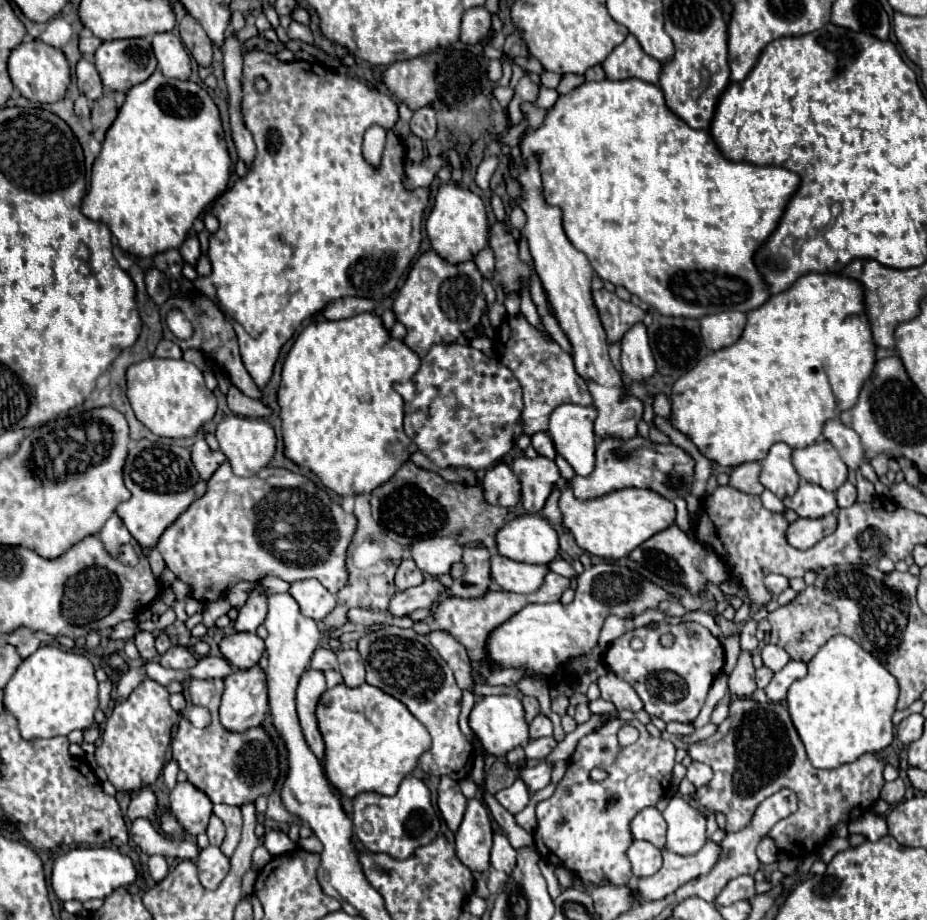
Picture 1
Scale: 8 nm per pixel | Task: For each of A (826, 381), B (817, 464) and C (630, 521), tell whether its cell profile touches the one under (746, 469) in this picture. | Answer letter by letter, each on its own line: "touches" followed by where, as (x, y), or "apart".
A: touches (744, 462)
B: apart
C: apart

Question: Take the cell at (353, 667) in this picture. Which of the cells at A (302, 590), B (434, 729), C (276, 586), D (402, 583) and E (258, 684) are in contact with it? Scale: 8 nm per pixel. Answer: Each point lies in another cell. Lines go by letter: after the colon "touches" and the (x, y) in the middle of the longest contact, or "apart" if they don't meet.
A: apart
B: touches (362, 661)
C: apart
D: apart
E: apart

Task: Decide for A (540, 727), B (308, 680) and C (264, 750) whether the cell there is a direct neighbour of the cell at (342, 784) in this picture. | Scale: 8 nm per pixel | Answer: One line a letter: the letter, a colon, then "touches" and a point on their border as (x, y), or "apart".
A: apart
B: touches (317, 724)
C: apart

